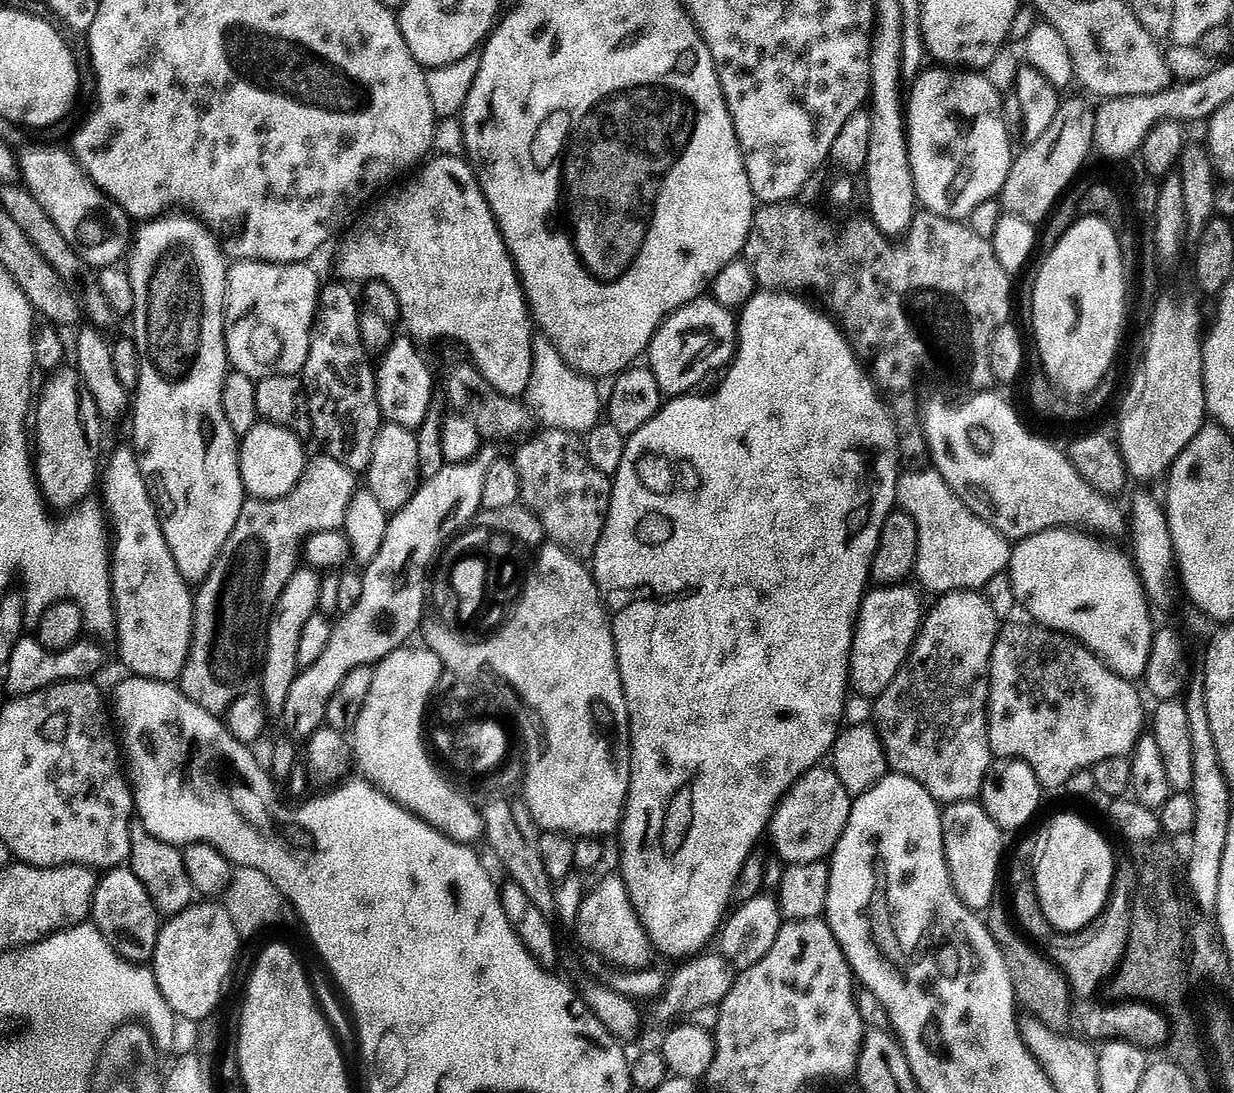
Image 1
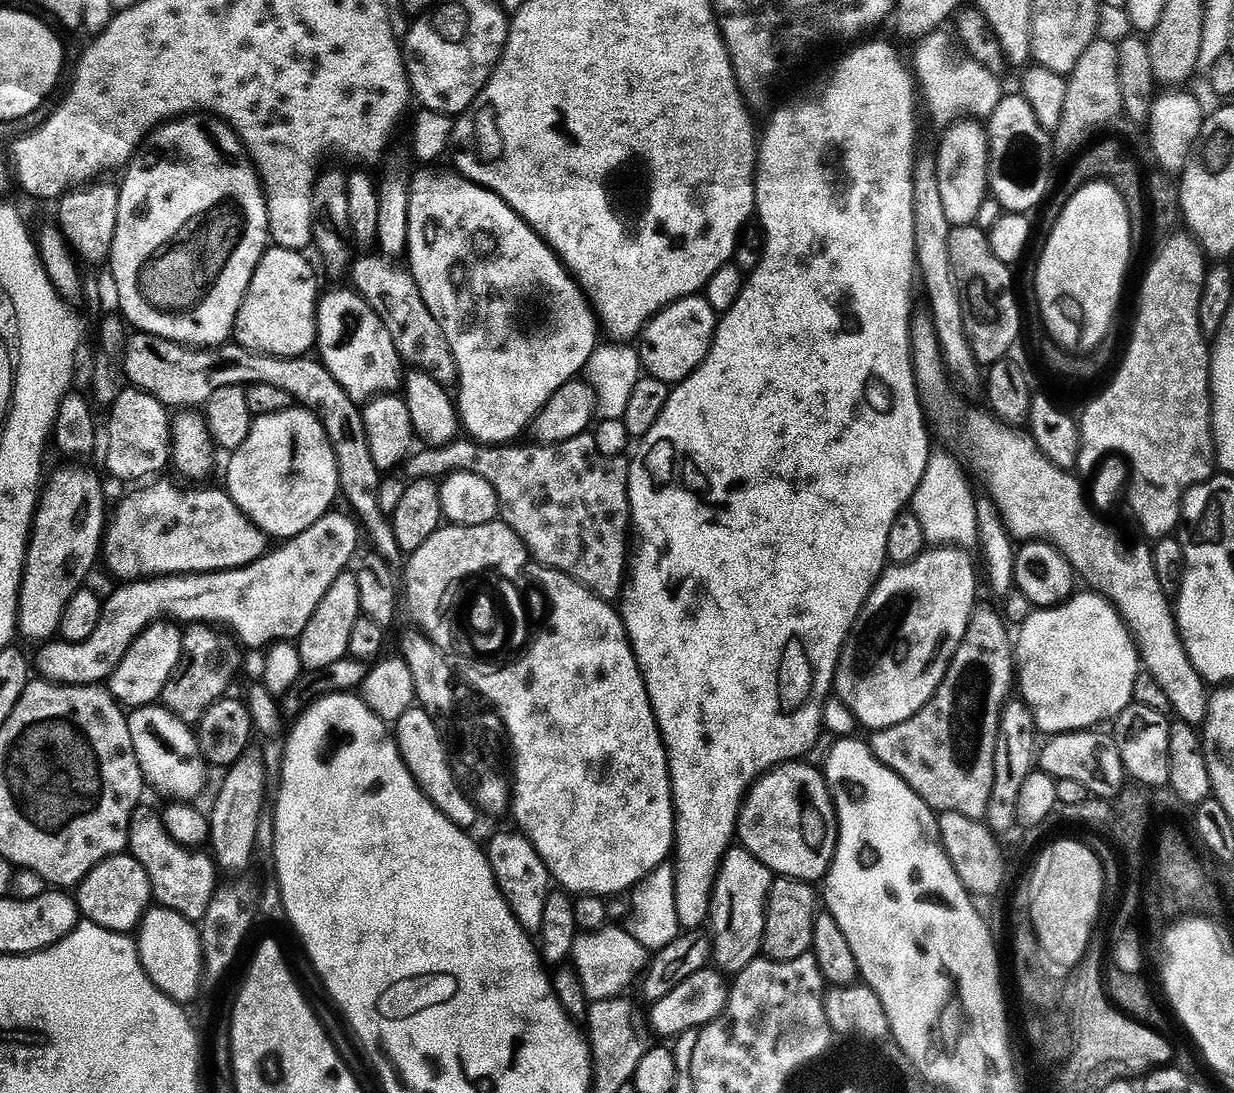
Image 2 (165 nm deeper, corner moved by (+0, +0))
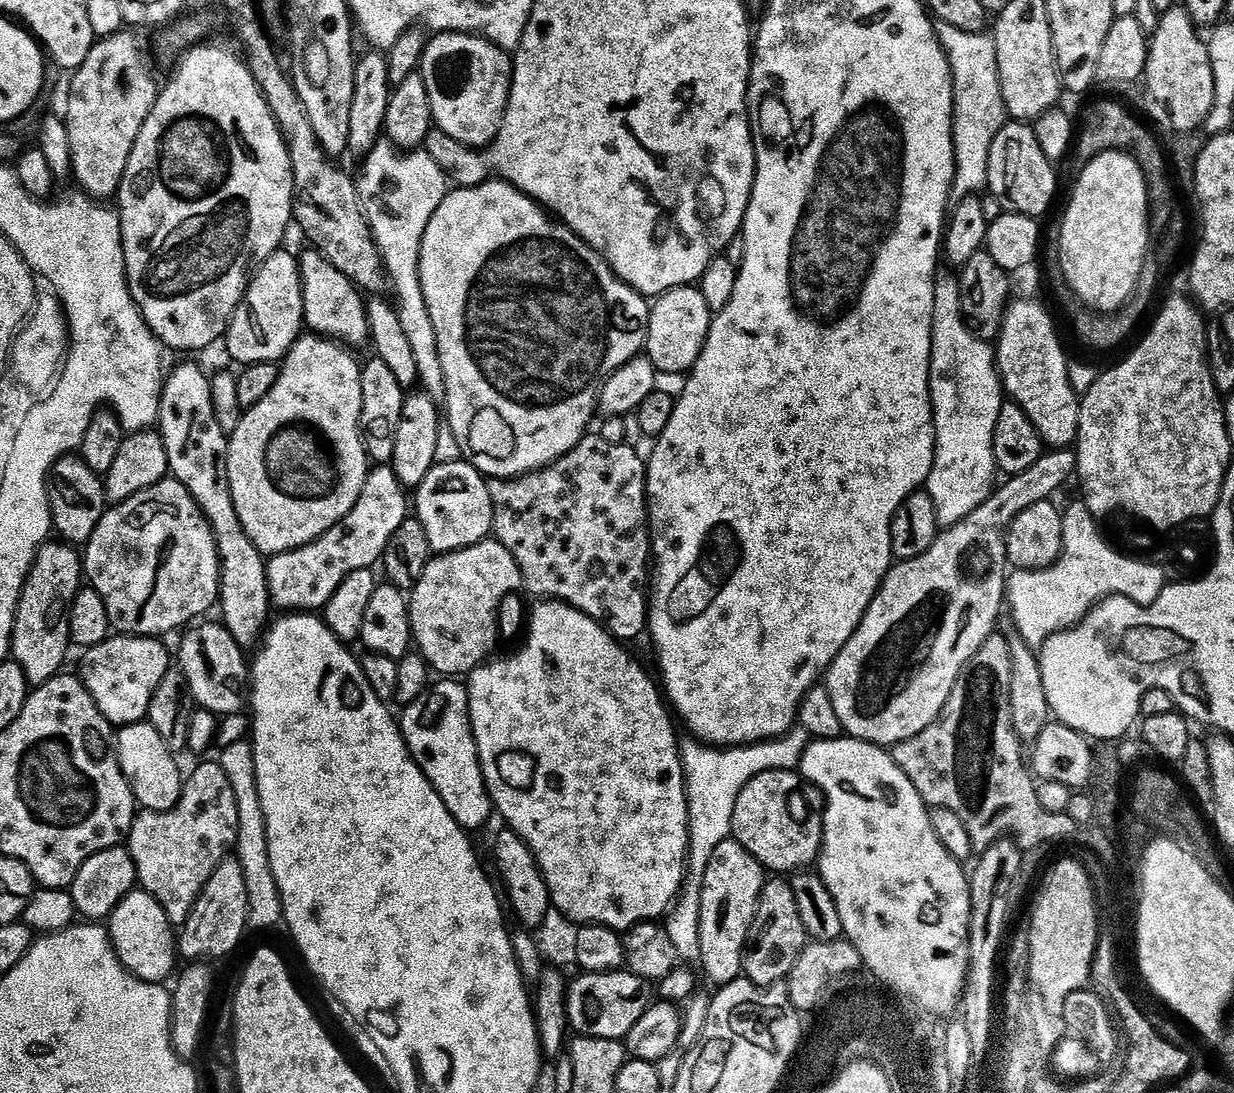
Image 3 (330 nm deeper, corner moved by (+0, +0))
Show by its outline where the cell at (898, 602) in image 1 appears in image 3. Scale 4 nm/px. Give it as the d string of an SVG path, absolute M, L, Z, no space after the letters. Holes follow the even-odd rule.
M1071 447L1045 451L1044 455L1038 458L1038 462L1034 462L1034 466L1030 466L1030 470L1022 470L1022 474L1007 477L1003 481L1005 484L1001 483L992 495L986 498L986 502L982 502L982 506L978 506L978 510L974 510L974 514L962 518L962 522L945 527L937 535L934 546L930 546L930 550L926 550L926 554L913 560L899 561L888 569L887 576L880 581L880 587L875 589L862 622L854 630L850 642L846 642L844 649L836 655L835 662L826 673L826 687L830 698L834 698L834 710L838 710L838 718L842 718L842 726L849 737L864 740L868 744L895 746L906 742L906 738L914 738L914 734L922 734L922 730L926 730L926 726L930 726L940 717L940 712L946 706L946 698L950 698L950 690L954 690L954 682L958 682L958 674L962 674L966 662L970 662L970 658L974 658L978 646L982 646L982 642L986 642L986 638L990 638L997 631L996 623L1000 620L1000 608L1002 612L1006 604L1006 571L1004 572L1004 568L1009 567L1006 539L1008 528L1014 522L1014 518L1018 514L1022 514L1022 510L1026 510L1030 506L1038 506L1038 502L1043 500L1052 500L1055 497L1055 492L1068 479L1073 479L1075 476L1076 454Z

